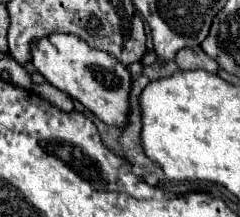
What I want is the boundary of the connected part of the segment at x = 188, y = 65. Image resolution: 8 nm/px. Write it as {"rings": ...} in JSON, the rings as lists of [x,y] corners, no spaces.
{"rings":[[[199,46],[197,48],[183,48],[177,52],[175,62],[181,70],[207,70],[207,72],[217,72],[217,62],[213,58],[209,58]]]}

